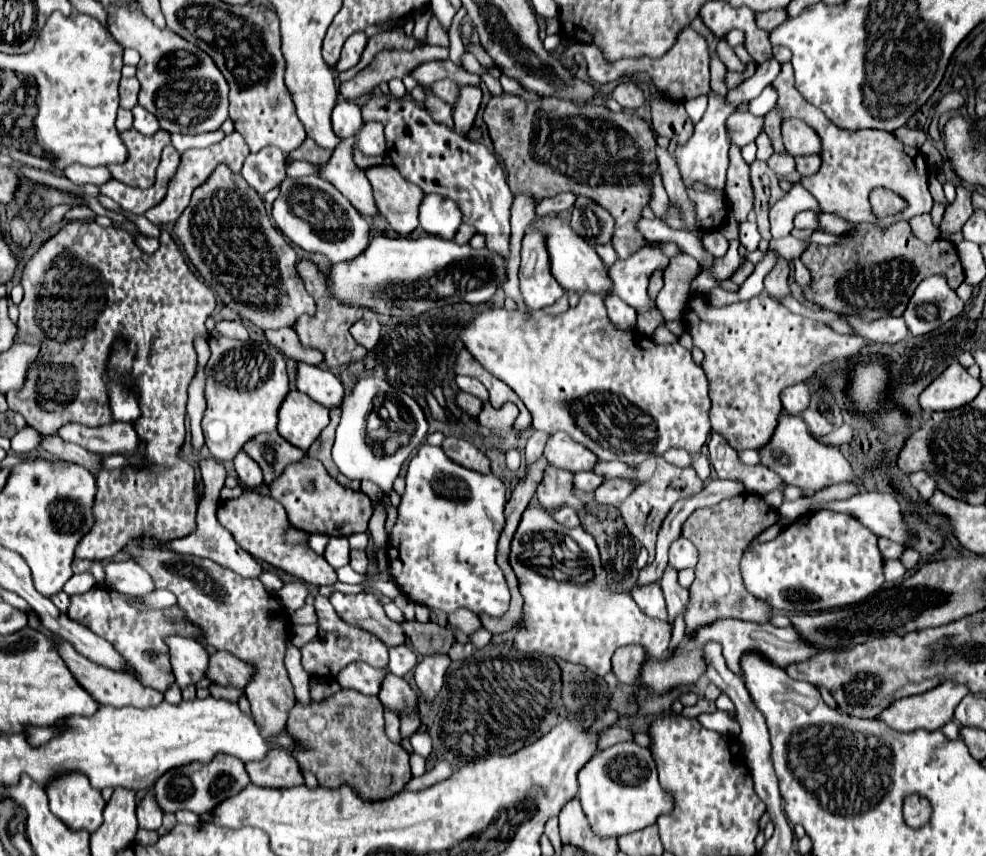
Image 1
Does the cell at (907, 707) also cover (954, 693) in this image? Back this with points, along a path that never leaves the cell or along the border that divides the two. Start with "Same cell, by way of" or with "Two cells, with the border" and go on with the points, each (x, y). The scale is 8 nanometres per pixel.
Same cell, by way of (937, 702)

